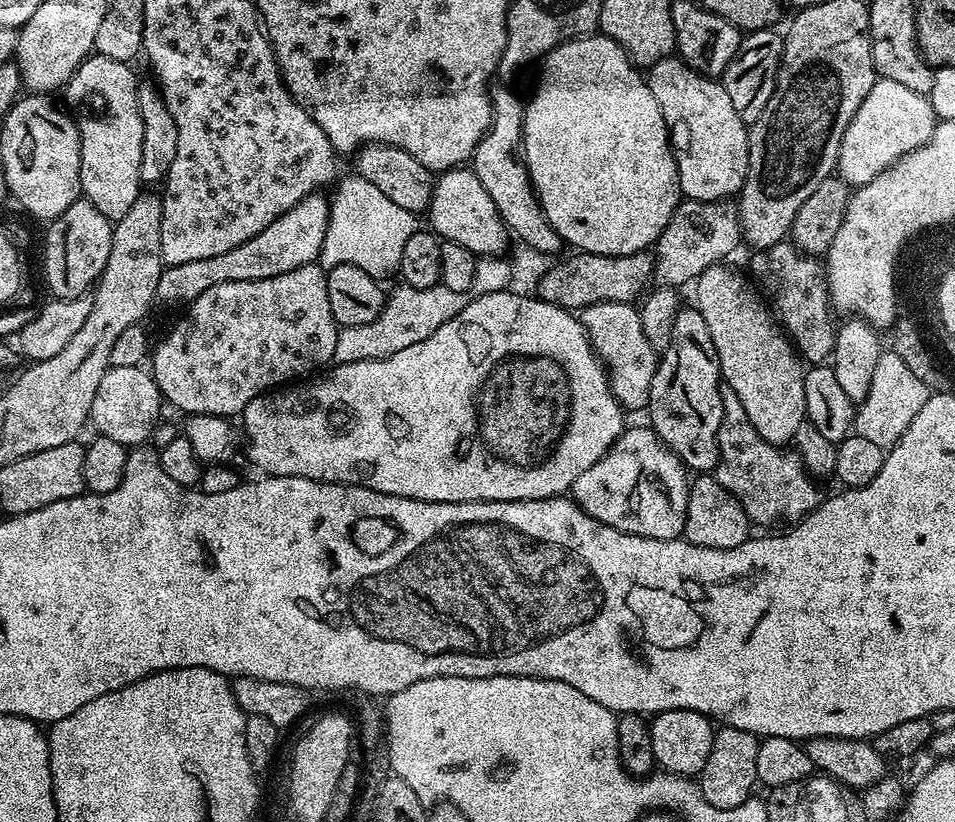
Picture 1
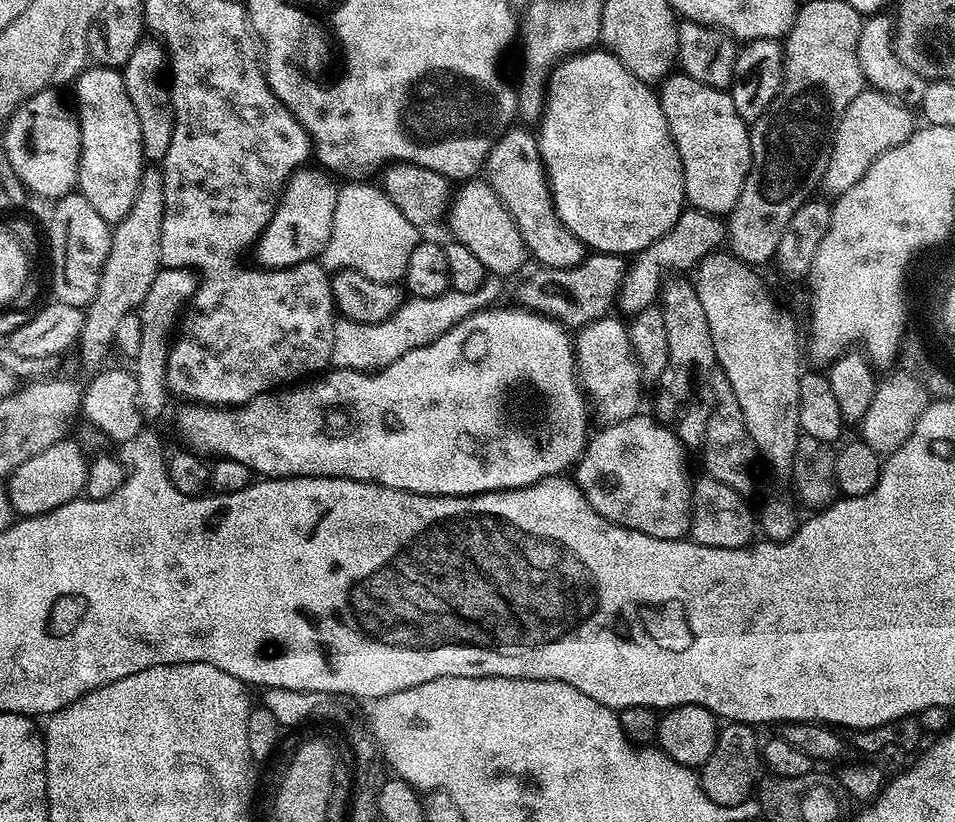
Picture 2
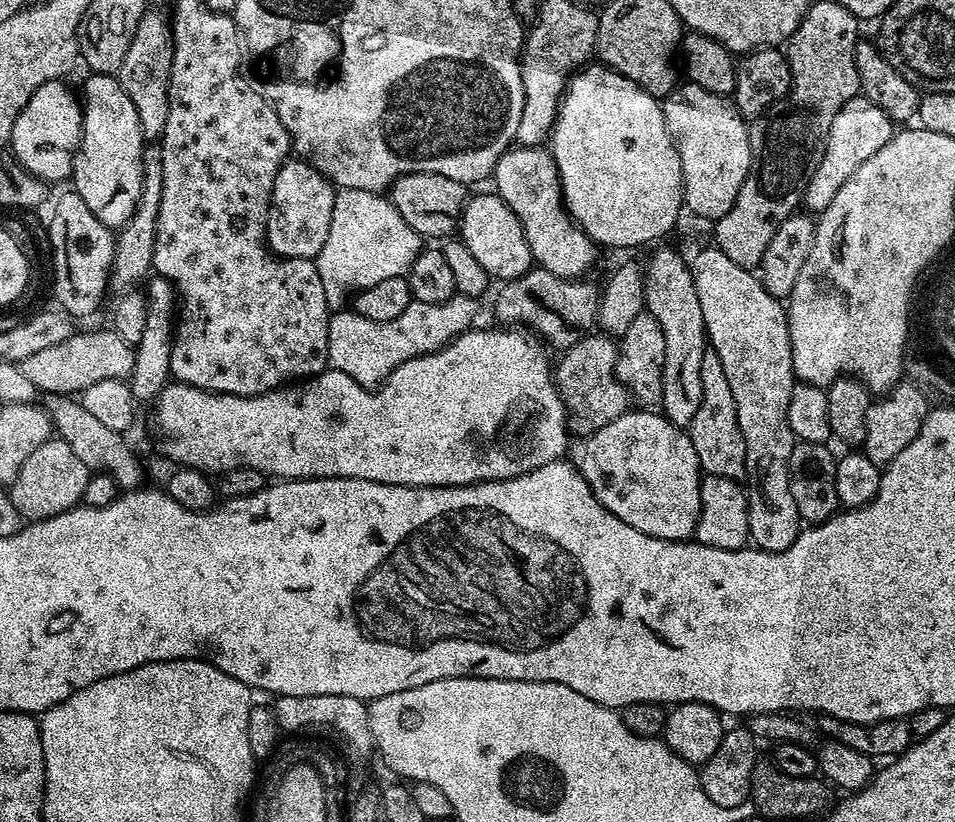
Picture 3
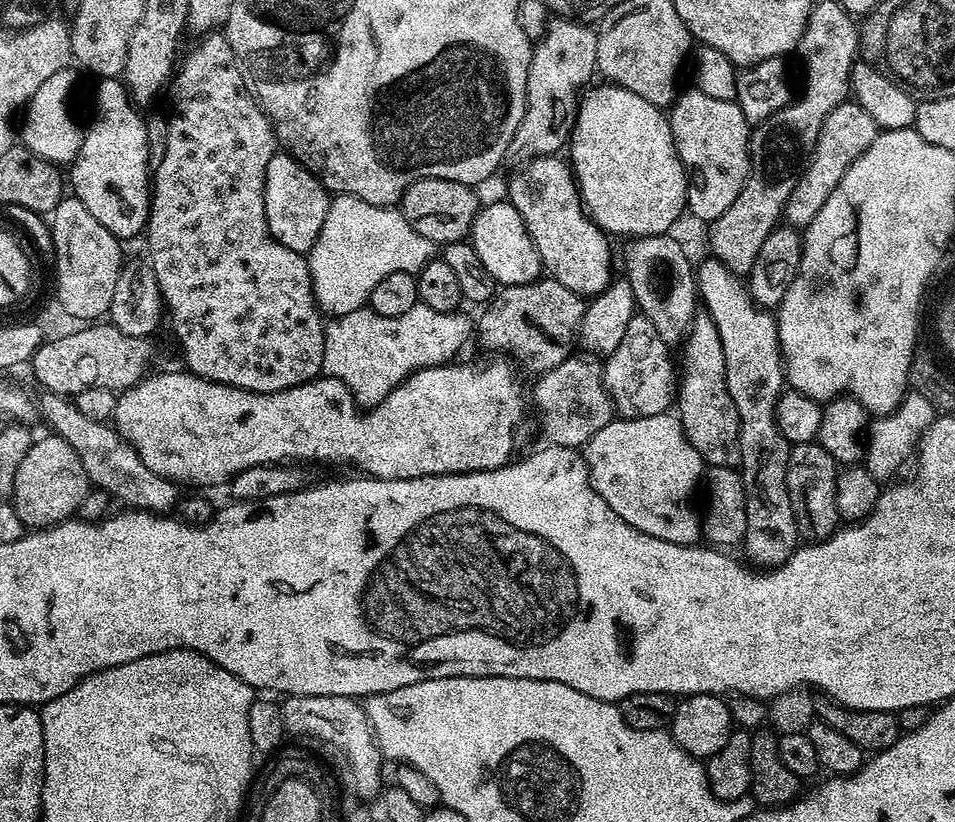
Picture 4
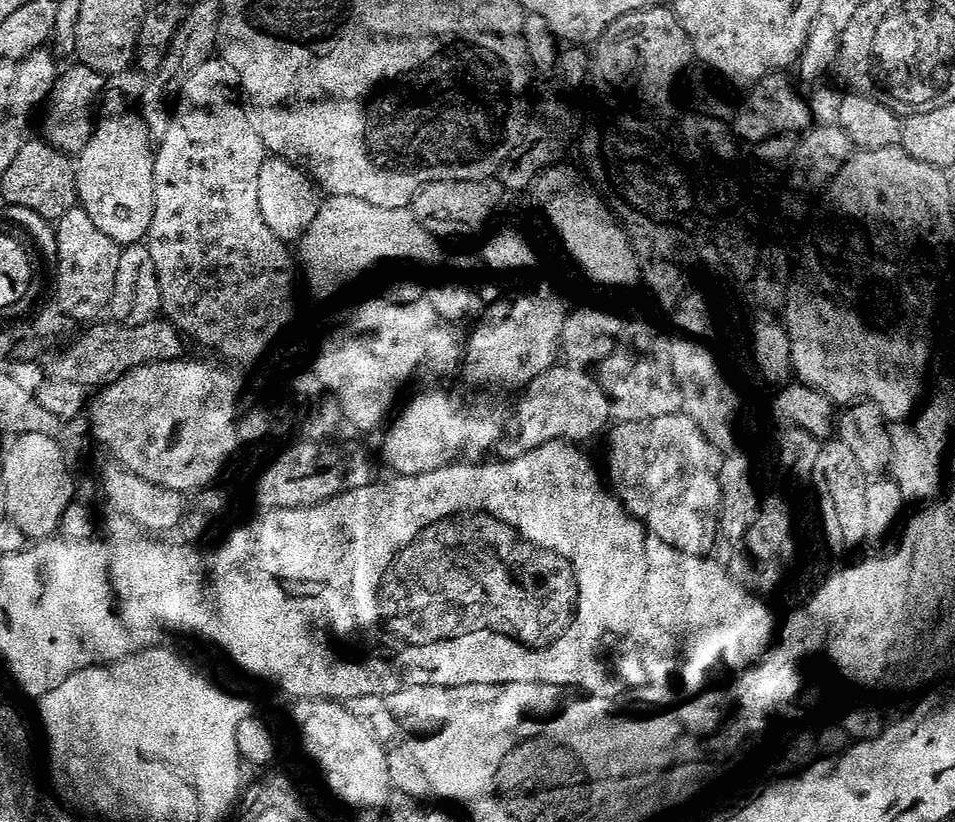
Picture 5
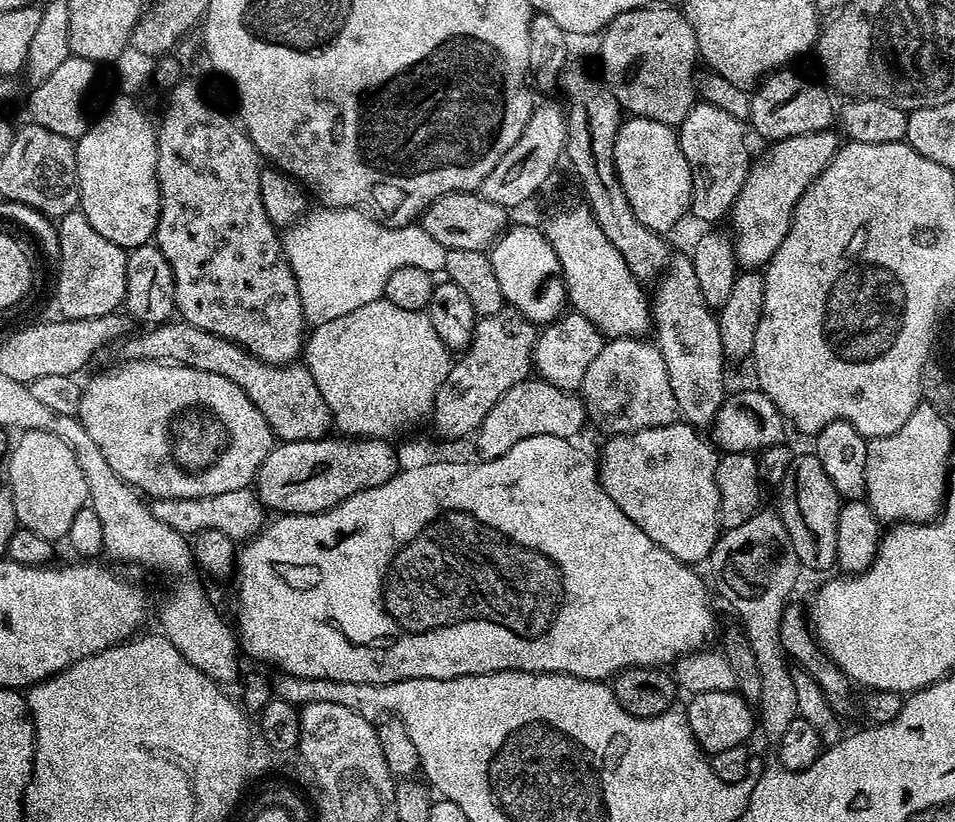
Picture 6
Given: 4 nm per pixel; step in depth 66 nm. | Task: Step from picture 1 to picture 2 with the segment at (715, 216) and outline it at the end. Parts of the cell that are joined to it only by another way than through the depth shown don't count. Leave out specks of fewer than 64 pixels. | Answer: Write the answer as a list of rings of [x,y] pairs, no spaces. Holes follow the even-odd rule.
[[[689,207],[681,212],[676,225],[662,238],[658,238],[641,252],[635,253],[636,260],[627,265],[620,289],[616,295],[615,307],[625,317],[631,318],[644,308],[651,308],[657,303],[661,287],[669,274],[684,274],[687,270],[695,269],[703,256],[715,252],[725,243],[726,224],[723,219],[717,218],[710,212],[699,212],[698,209]],[[676,271],[676,272],[672,272]],[[668,272],[668,273],[667,273]],[[624,312],[625,313],[624,313]]]

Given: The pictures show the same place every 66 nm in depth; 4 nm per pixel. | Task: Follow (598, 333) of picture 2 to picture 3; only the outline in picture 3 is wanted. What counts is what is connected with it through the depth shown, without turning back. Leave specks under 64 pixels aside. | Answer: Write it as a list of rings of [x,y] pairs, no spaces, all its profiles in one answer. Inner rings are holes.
[[[585,334],[581,336],[580,341],[574,347],[567,349],[563,353],[564,356],[554,368],[554,376],[558,381],[560,389],[560,397],[564,399],[564,411],[568,414],[568,430],[573,437],[587,438],[595,434],[598,430],[602,430],[602,426],[610,426],[610,422],[614,422],[614,418],[618,418],[623,412],[629,411],[630,397],[624,383],[616,376],[616,354],[618,344],[613,337],[607,334],[599,334],[600,336],[592,336],[593,334]]]

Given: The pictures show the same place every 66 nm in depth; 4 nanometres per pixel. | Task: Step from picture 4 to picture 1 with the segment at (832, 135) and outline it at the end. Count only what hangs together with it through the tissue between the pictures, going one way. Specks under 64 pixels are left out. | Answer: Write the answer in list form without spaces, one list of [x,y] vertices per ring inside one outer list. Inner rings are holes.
[[[877,78],[874,86],[870,86],[870,94],[862,98],[862,106],[858,106],[854,118],[850,118],[846,134],[842,134],[836,172],[845,184],[858,189],[906,154],[918,150],[918,146],[928,143],[937,123],[927,96],[914,94],[914,90],[898,82]]]

